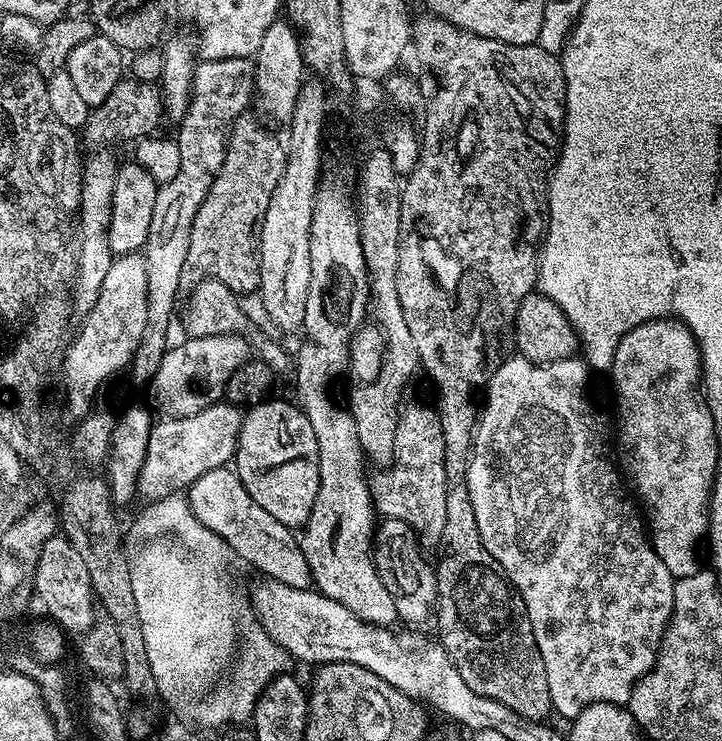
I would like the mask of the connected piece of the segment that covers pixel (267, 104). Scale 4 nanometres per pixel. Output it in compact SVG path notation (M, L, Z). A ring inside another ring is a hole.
M277 18L262 34L262 46L258 46L254 57L255 95L254 108L265 121L273 125L287 125L294 114L294 102L298 100L300 88L306 83L306 65L300 49L301 37L287 19ZM268 119L268 120L267 120ZM276 123L276 124L275 124Z

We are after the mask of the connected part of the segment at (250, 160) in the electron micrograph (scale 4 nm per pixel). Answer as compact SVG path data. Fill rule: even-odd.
M240 115L231 123L224 161L194 216L187 260L191 271L222 282L237 294L255 293L260 287L260 223L288 161L281 137L279 140L271 127L250 115Z

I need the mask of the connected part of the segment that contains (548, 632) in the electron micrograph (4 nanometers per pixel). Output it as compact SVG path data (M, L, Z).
M512 354L509 360L507 357L501 363L500 369L489 378L483 393L484 404L482 400L482 407L476 417L476 430L472 434L472 454L468 458L466 481L470 490L470 502L474 502L474 522L478 522L478 534L482 534L482 542L500 565L501 572L520 591L520 597L528 611L530 626L534 630L534 638L538 642L538 650L542 654L542 662L546 666L546 682L550 686L552 707L557 713L560 711L562 715L568 716L567 718L575 718L583 708L594 702L627 705L634 685L656 664L656 654L660 651L664 631L672 616L676 585L670 570L662 566L662 558L658 558L658 554L652 549L641 509L632 505L633 497L622 479L613 449L612 452L608 449L608 428L604 425L599 410L588 397L590 369L587 363L576 363L535 364L519 354Z

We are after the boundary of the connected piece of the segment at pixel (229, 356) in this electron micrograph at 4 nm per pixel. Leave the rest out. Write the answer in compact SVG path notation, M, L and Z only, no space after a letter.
M242 335L187 337L182 340L181 344L173 343L167 349L150 383L151 407L160 408L159 415L164 418L186 418L194 415L197 409L219 401L225 395L231 376L250 359L250 344Z

